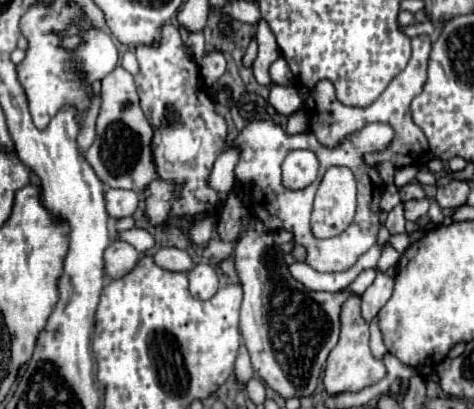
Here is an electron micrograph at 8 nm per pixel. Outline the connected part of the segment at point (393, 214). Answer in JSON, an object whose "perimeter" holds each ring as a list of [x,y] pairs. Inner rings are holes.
{"perimeter":[[[399,203],[395,209],[389,211],[389,217],[385,221],[385,227],[389,233],[403,233],[405,231],[405,217],[403,217],[403,203]]]}

